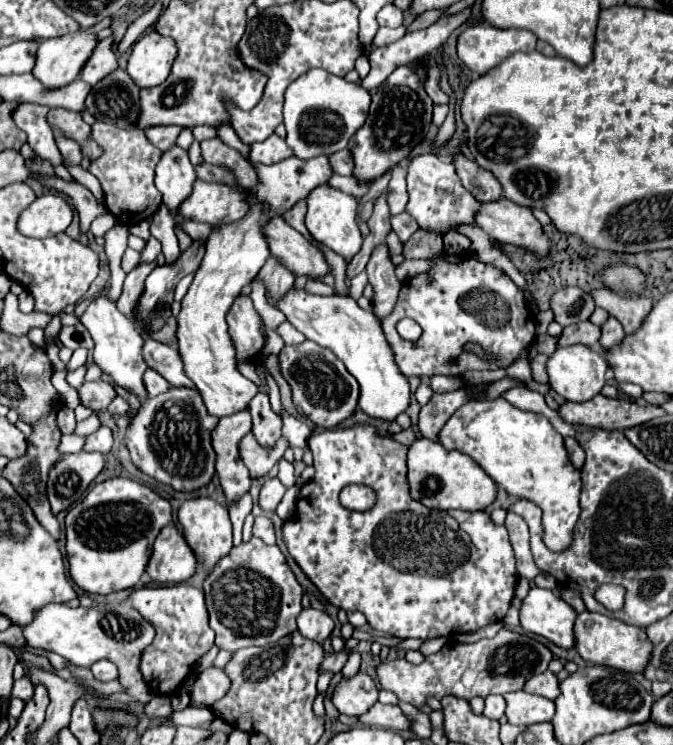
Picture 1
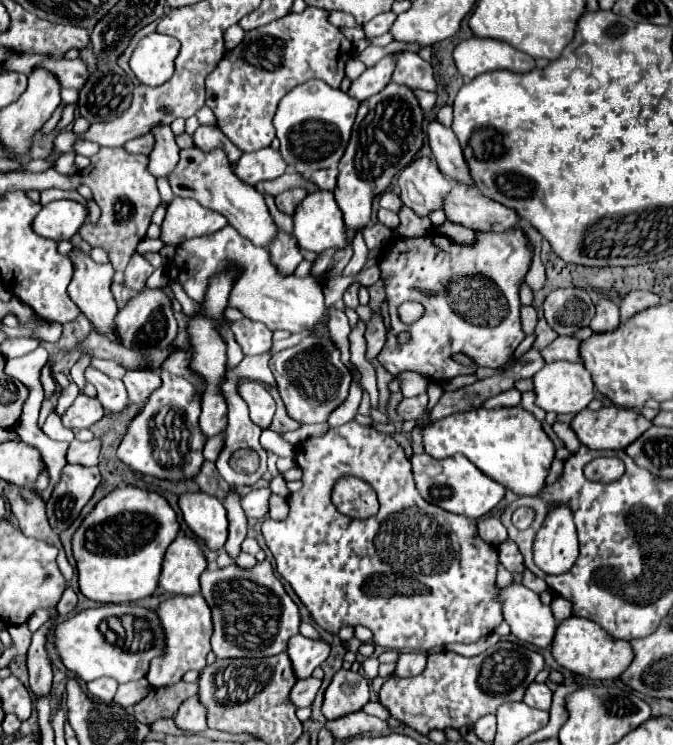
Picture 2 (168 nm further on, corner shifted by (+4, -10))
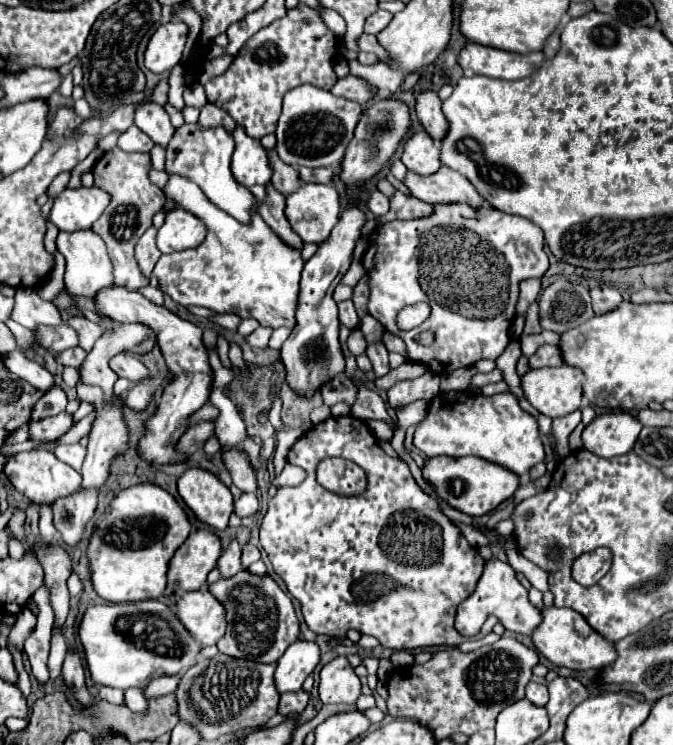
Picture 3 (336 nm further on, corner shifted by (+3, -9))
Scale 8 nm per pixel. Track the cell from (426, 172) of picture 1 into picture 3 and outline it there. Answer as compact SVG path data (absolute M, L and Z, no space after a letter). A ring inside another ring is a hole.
M414 133L406 143L404 143L404 153L402 153L402 163L406 169L418 173L418 175L430 175L440 169L440 159L438 159L438 143L428 135L428 133Z

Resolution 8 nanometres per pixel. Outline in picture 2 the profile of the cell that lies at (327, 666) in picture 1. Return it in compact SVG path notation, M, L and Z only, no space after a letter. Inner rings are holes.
M309 676L309 678L305 678L305 680L299 680L299 682L293 686L293 692L291 692L291 698L293 698L295 706L299 706L299 708L311 706L319 688L321 688L321 680L315 678L315 676Z

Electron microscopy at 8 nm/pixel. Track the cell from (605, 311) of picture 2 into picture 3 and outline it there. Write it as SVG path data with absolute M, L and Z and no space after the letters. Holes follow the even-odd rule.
M596 287L590 291L590 297L592 297L592 307L594 307L594 313L600 315L600 313L608 313L612 311L614 307L618 307L618 303L622 301L622 295L618 289L614 287Z

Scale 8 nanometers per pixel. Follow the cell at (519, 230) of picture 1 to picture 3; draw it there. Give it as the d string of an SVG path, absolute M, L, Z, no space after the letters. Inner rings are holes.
M440 167L436 173L422 177L412 171L406 173L404 185L410 189L410 193L426 203L470 203L472 207L484 207L486 201L470 187L470 183L458 175L456 171L448 167Z

